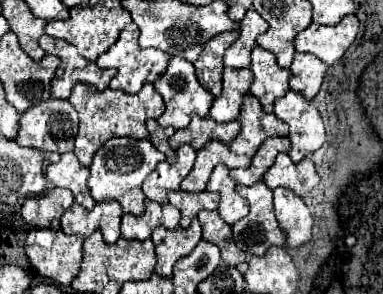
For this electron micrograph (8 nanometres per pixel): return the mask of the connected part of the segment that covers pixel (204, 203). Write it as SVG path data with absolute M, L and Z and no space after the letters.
M172 191L168 193L168 201L180 209L182 219L180 227L188 227L190 221L198 215L202 209L216 209L220 197L208 197L206 193L186 193L186 191Z

